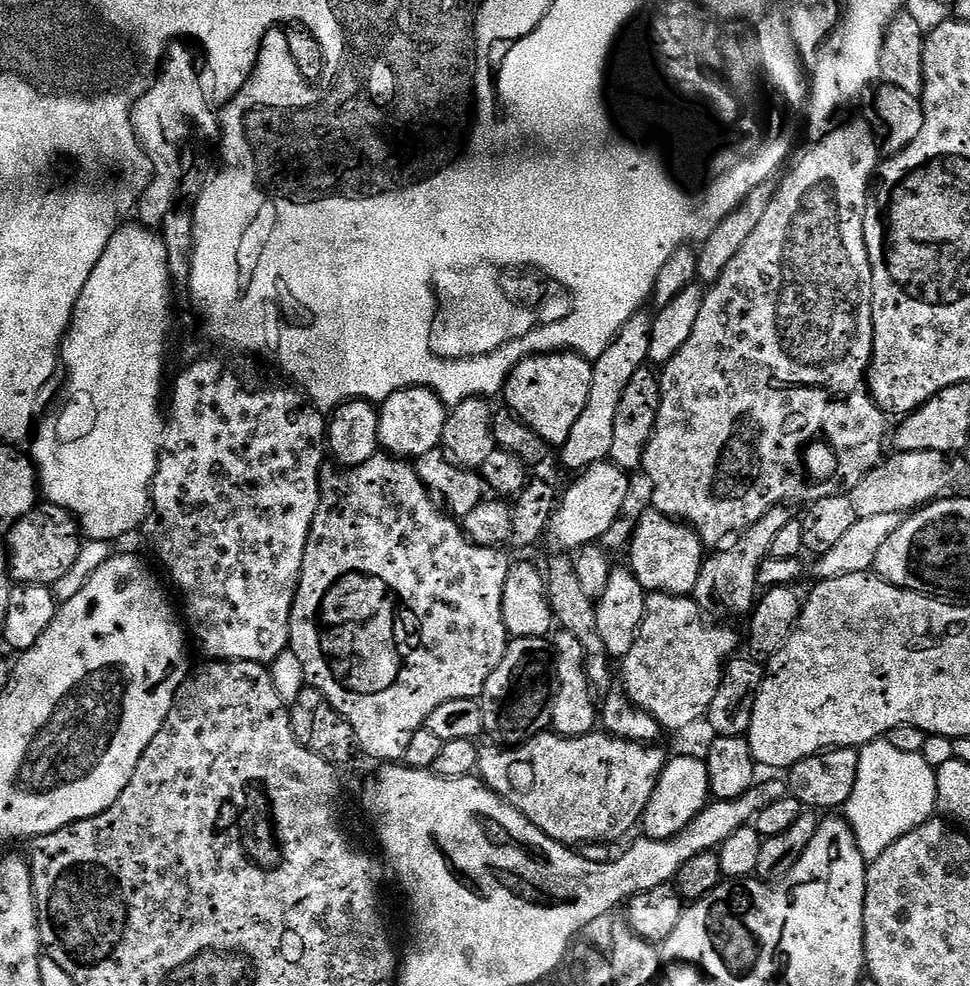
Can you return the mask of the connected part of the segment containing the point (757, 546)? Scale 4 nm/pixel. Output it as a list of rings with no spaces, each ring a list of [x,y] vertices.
[[[779,504],[770,510],[766,510],[766,514],[762,514],[762,518],[758,518],[758,522],[754,522],[750,527],[745,528],[731,541],[732,549],[729,552],[720,552],[724,550],[716,550],[716,552],[707,557],[702,566],[702,570],[698,574],[698,582],[694,586],[691,599],[696,601],[701,612],[705,617],[712,616],[744,616],[747,617],[752,609],[756,607],[758,599],[758,568],[762,562],[770,557],[770,546],[777,536],[789,522],[794,518],[794,512],[789,505]]]

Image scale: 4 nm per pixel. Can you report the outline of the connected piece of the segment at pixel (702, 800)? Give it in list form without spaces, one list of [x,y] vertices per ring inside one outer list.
[[[673,755],[665,764],[660,781],[650,794],[650,802],[646,802],[644,819],[642,821],[643,835],[650,840],[669,840],[677,836],[698,814],[710,803],[710,782],[708,766],[703,759],[696,756]]]

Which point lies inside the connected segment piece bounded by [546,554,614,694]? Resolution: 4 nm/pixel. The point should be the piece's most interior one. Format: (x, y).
(574, 613)

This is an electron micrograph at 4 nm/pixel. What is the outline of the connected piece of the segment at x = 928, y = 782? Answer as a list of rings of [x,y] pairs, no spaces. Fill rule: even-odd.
[[[887,738],[872,740],[859,749],[859,754],[854,794],[850,794],[842,812],[852,827],[858,850],[870,862],[898,838],[937,815],[936,769],[926,764],[921,753],[905,754],[890,746]]]

